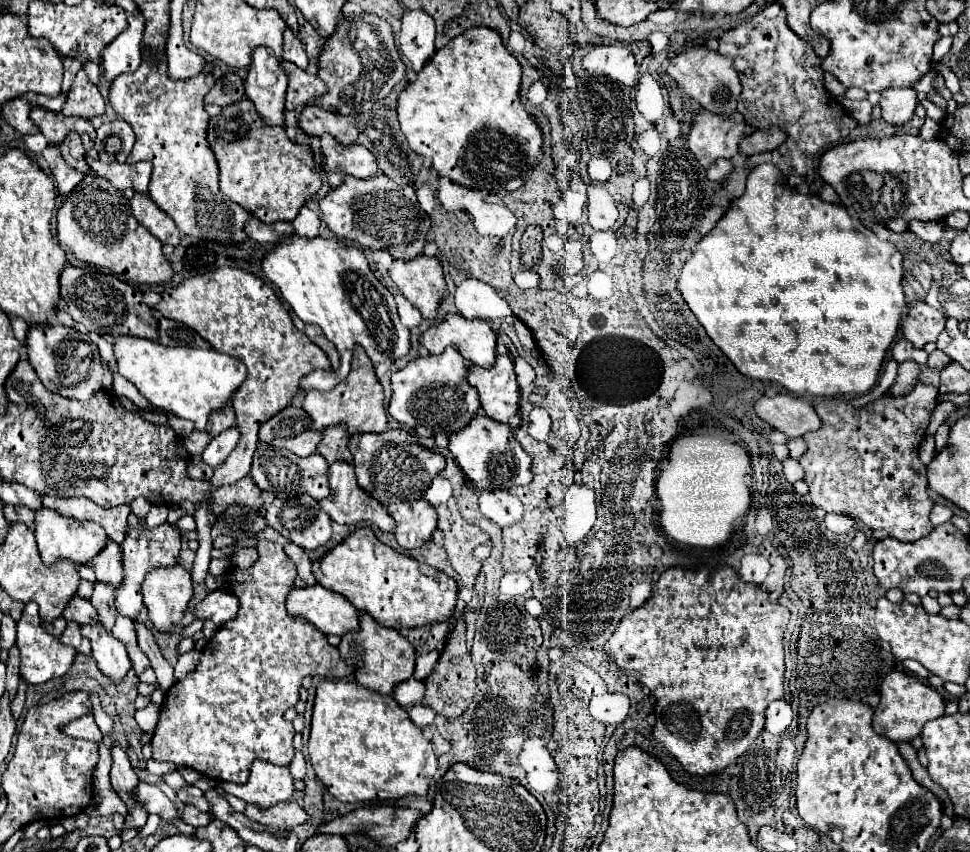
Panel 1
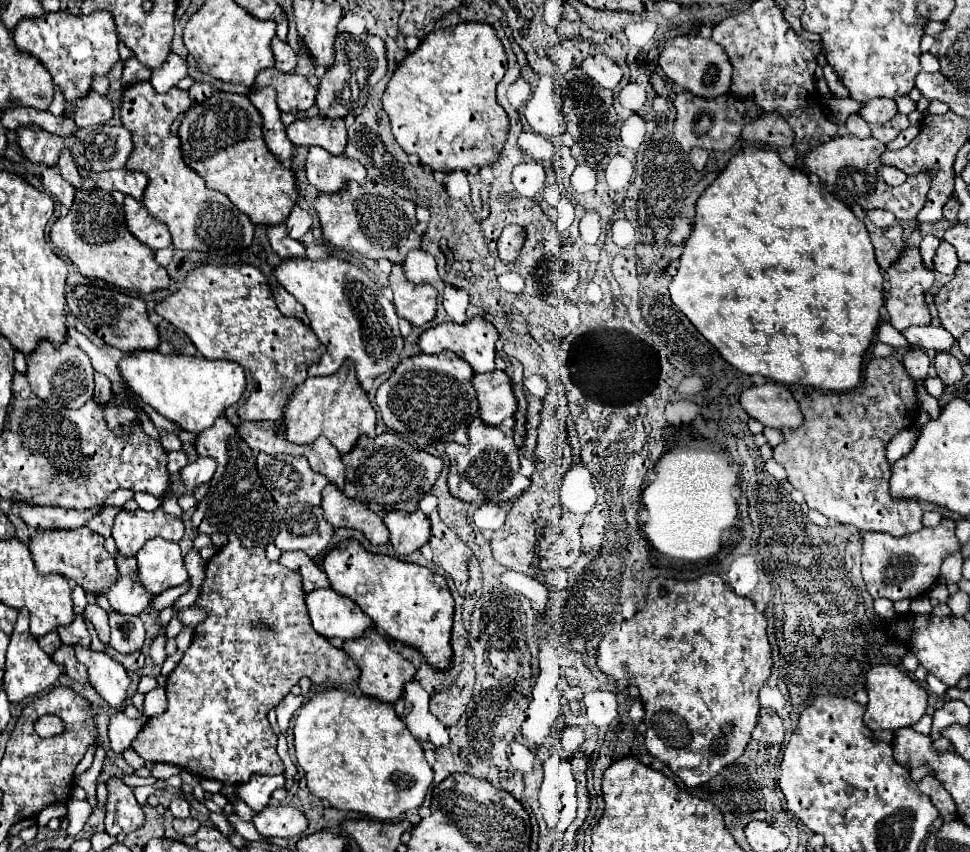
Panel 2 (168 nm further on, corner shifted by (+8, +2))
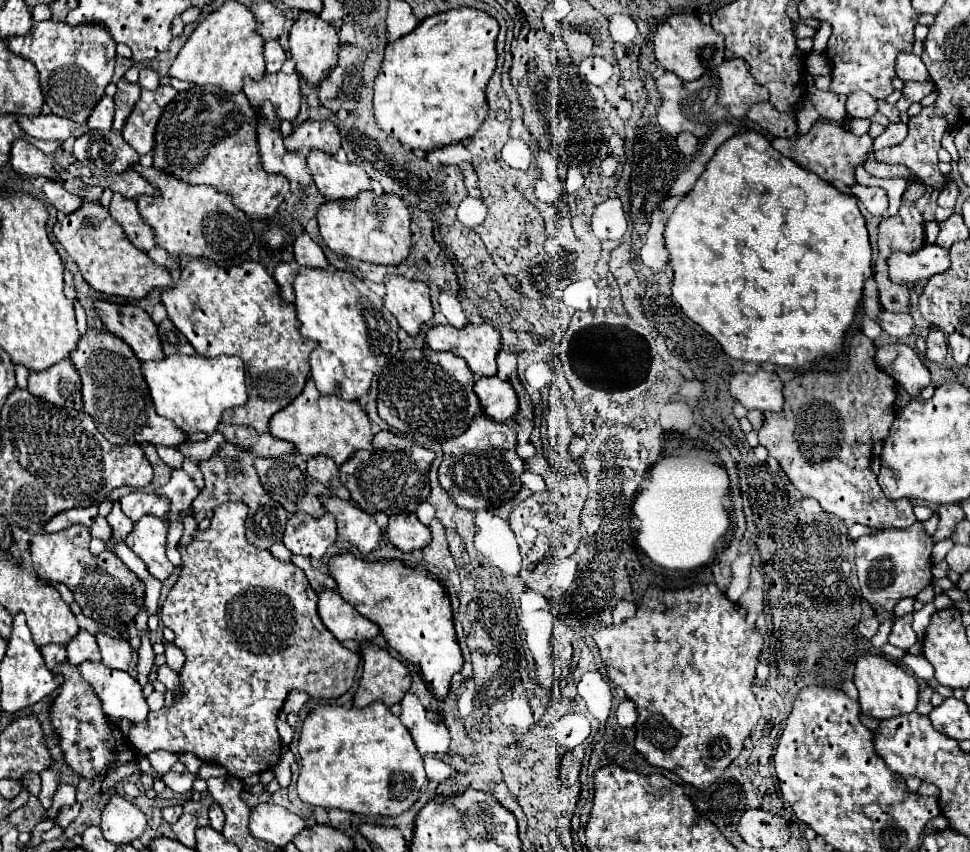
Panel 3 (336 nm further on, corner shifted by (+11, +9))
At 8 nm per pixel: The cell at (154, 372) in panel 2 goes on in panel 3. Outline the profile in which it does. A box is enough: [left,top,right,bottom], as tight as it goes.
[142,355,248,433]

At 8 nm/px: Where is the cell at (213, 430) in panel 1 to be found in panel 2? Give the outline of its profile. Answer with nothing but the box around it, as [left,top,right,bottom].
[193,418,281,548]

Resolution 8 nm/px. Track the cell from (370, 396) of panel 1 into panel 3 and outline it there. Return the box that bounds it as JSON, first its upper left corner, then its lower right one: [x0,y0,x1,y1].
[270,379,374,465]

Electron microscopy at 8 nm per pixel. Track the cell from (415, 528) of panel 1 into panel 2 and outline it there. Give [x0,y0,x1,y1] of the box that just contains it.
[383,510,431,554]

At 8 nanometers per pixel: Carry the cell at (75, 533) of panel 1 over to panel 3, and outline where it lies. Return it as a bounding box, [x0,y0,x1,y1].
[30,525,144,627]

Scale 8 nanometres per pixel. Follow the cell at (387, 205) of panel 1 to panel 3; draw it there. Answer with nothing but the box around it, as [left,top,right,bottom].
[316,191,412,265]

